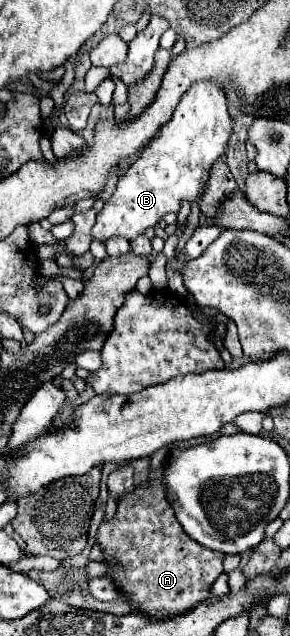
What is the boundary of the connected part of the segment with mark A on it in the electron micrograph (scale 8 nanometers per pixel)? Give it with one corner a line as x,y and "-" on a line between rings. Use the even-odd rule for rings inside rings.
163,480
157,482
145,482
137,486
133,492
125,494
117,502
117,512
111,520
105,520
97,530
97,542
101,544
105,552
105,560
115,562
109,570
109,578
115,580
115,584
123,590
129,604
133,604
135,610
141,610
147,616
153,618
167,618
173,614
183,614
191,608
195,608
199,602
211,598
211,584
223,574
223,554
215,550
201,548
195,540
191,540
181,524
175,518
175,512
171,504
165,500
165,484

